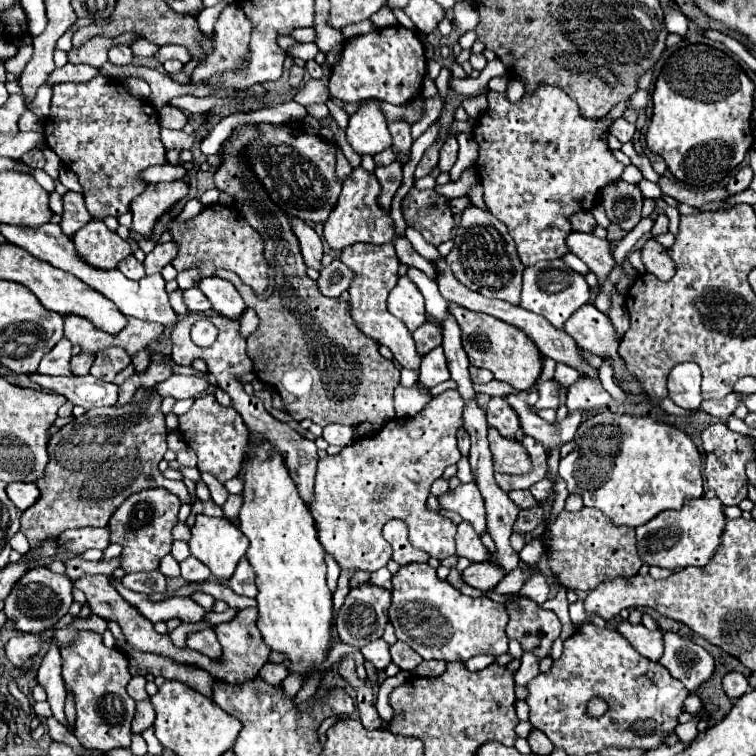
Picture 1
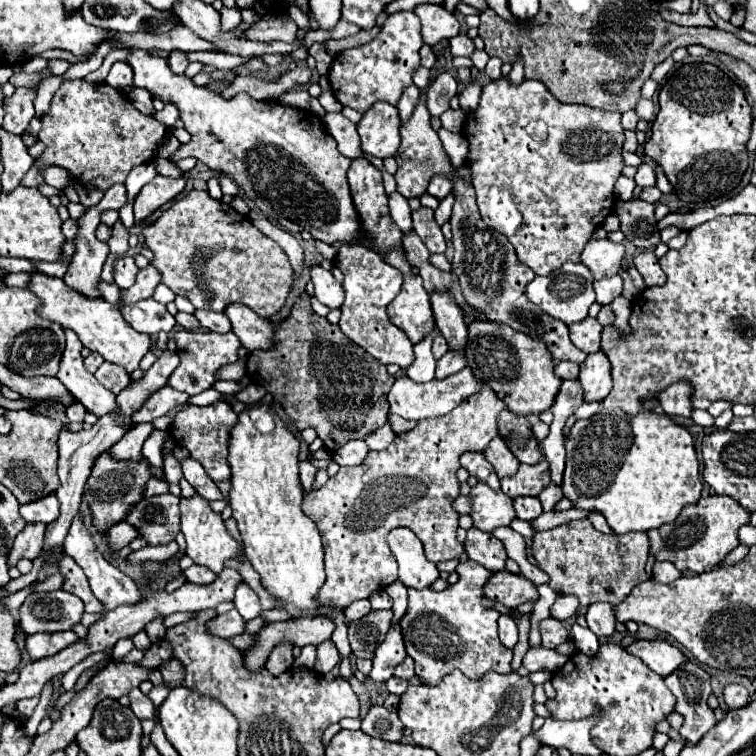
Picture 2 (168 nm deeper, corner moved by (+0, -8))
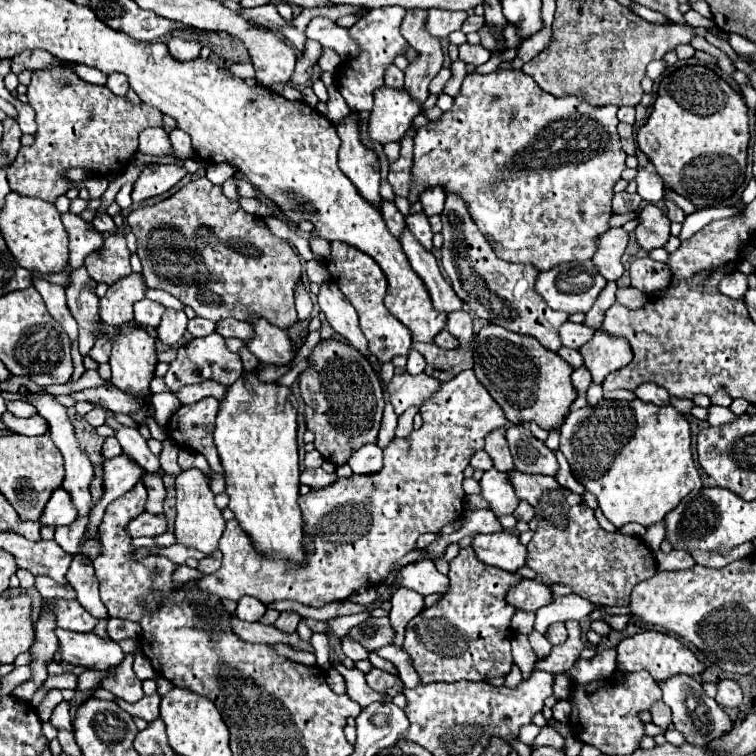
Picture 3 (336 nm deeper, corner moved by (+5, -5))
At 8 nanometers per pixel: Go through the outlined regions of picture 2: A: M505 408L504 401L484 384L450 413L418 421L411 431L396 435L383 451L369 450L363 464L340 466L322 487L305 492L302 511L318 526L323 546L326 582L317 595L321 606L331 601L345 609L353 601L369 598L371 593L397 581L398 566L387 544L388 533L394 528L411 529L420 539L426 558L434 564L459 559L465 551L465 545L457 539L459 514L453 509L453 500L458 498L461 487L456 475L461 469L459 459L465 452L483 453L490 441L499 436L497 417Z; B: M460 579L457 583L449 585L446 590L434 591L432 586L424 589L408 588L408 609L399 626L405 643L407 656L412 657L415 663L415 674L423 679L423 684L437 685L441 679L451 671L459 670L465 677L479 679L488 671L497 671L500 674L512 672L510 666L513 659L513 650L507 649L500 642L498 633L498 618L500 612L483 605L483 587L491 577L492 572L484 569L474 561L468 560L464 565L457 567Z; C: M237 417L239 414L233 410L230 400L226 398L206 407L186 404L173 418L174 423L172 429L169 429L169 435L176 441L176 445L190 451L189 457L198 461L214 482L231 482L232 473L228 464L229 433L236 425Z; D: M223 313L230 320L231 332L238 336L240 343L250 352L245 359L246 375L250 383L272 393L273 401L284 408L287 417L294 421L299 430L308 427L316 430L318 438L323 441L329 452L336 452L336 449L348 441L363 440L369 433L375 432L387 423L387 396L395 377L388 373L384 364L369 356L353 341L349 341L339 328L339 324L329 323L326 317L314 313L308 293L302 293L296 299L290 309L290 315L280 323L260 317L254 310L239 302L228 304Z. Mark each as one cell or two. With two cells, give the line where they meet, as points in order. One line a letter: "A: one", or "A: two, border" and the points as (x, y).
A: one
B: one
C: one
D: two, border (272, 322), (273, 334), (270, 346), (249, 351)

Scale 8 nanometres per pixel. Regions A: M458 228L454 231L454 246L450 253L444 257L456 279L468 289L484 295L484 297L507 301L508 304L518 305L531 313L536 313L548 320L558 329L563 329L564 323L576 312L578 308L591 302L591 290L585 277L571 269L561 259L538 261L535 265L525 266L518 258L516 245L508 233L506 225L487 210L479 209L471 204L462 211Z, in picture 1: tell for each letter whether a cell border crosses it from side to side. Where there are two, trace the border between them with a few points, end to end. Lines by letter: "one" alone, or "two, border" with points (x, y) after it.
A: two, border (525, 266), (522, 272), (520, 305)

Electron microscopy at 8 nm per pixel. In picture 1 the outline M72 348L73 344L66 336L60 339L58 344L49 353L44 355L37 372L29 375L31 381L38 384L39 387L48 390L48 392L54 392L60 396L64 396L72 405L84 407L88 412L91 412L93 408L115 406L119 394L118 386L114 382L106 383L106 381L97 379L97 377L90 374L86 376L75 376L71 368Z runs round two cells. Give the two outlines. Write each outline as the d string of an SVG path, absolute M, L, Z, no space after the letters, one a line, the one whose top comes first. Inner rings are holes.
M64 336L40 361L37 372L44 375L73 377L71 368L73 344Z
M34 372L29 377L39 387L64 396L72 405L84 407L88 412L93 408L115 406L119 394L118 386L114 382L106 383L90 374L66 377Z

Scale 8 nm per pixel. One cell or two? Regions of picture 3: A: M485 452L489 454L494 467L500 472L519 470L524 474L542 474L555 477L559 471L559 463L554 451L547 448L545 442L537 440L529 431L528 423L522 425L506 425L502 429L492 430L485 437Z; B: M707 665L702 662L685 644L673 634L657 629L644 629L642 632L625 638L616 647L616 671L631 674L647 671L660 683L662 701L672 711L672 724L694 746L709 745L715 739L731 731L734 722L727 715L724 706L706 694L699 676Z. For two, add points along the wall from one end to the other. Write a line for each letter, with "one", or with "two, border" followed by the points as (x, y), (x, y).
A: two, border (506, 427), (505, 437), (514, 468)
B: two, border (698, 678), (678, 674), (660, 683)

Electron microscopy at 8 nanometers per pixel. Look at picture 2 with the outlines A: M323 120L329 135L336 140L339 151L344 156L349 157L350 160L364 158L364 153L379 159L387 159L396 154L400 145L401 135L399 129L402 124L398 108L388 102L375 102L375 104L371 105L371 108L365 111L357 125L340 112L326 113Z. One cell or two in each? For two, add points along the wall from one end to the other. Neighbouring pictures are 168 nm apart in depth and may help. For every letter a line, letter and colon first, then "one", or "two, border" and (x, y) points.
A: two, border (357, 125), (356, 130), (360, 141), (359, 147), (364, 152)

